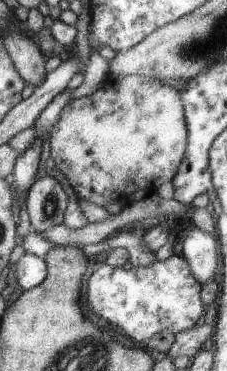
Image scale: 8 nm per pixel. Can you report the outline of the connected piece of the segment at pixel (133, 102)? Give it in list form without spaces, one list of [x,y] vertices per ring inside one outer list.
[[[130,75],[113,79],[108,77],[104,81],[102,88],[99,88],[94,94],[70,100],[62,109],[61,115],[54,122],[49,133],[51,140],[50,160],[53,160],[56,168],[67,178],[69,185],[73,188],[78,198],[103,207],[106,204],[110,204],[110,202],[127,202],[132,197],[132,194],[139,190],[149,190],[151,193],[157,192],[160,185],[171,181],[172,177],[177,173],[178,167],[185,157],[185,148],[188,145],[188,123],[186,122],[185,105],[182,102],[180,91],[172,88],[170,85],[162,84],[154,77],[146,77],[144,75]]]

